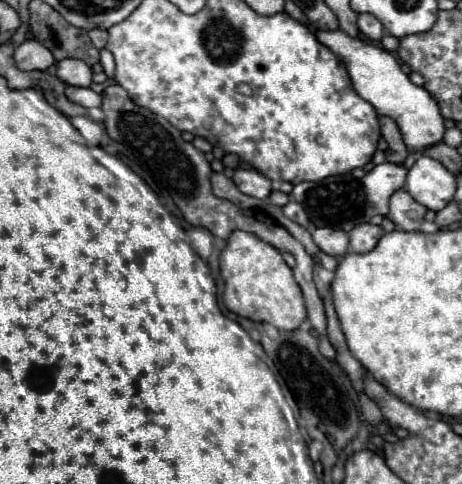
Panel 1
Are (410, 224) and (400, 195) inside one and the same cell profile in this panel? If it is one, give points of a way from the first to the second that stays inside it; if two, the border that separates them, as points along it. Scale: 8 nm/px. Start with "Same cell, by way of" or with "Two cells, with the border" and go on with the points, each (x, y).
Same cell, by way of (397, 214)

